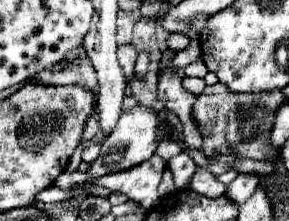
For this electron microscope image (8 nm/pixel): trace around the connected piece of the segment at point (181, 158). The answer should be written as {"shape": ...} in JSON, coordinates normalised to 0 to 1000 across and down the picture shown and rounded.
{"shape":[[[616,697],[595,724],[581,724],[581,769],[602,787],[602,824],[609,824],[616,860],[630,860],[651,833],[657,796],[671,787],[671,760],[678,760],[678,742],[664,733],[664,715],[651,697]]]}

